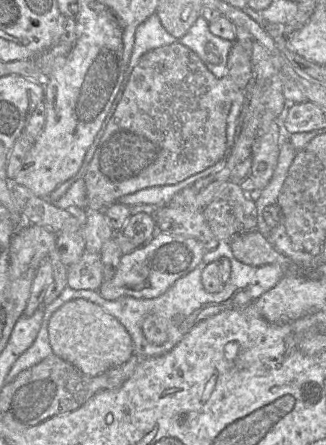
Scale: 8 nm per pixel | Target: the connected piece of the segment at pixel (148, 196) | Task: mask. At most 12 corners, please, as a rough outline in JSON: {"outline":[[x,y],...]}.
{"outline":[[227,158],[175,185],[122,196],[118,203],[162,206],[178,192],[222,170]]}

